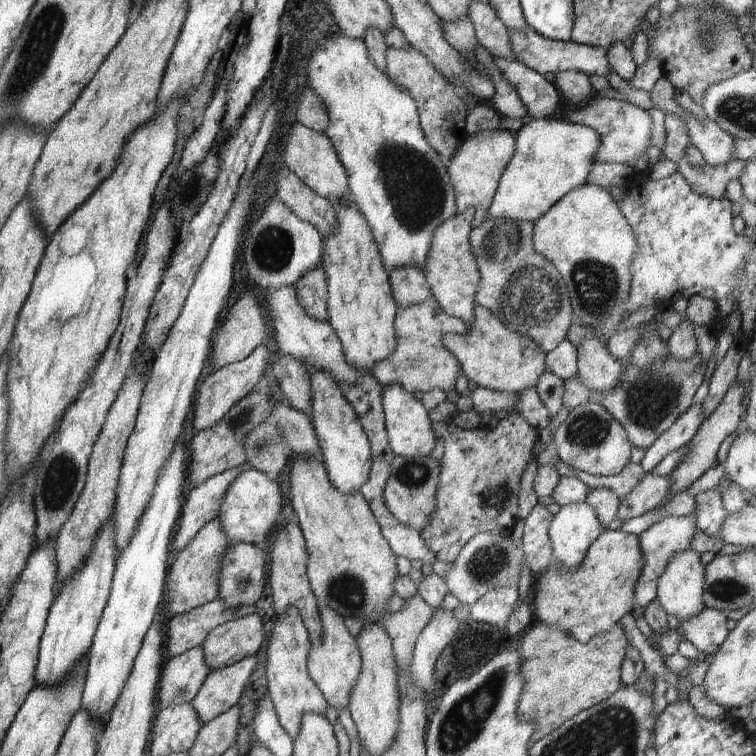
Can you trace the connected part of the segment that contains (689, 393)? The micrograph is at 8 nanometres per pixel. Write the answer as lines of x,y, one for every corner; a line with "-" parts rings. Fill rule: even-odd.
698,351
687,359
677,359
672,353
668,352
663,359
654,359
647,369
634,366
630,360
626,360
624,364
626,364
625,369
619,376
619,381
615,384
615,387
602,391
600,394
583,385
578,374
570,377
567,381
564,381
562,404
564,407
574,410
574,408
586,403
600,403
624,427
630,444
636,446
636,448
647,450
663,432
666,432
678,420
681,414
684,414
692,406
694,395
703,383
707,361
702,358

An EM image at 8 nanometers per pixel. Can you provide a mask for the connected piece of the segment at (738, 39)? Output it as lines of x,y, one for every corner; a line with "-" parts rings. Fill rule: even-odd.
686,5
677,7
671,16
662,16
656,20
650,28
646,30
649,38
647,54
650,59
661,61
663,74
675,86
680,86
686,90
697,105
701,106
701,98
707,86
718,81
729,79
739,72
749,69
752,64
752,57
744,45
743,34
735,25
736,18
720,5
710,5
709,7
697,7
696,5

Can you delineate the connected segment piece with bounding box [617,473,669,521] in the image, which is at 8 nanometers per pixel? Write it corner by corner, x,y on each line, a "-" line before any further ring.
647,473
645,477
624,498
620,497
618,520
630,520
654,511
665,499
669,489
669,476
659,477

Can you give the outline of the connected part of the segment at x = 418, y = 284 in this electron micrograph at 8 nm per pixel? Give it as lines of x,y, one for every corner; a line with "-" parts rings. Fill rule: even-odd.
401,266
387,271
394,300
398,305
415,305
433,296
423,269

